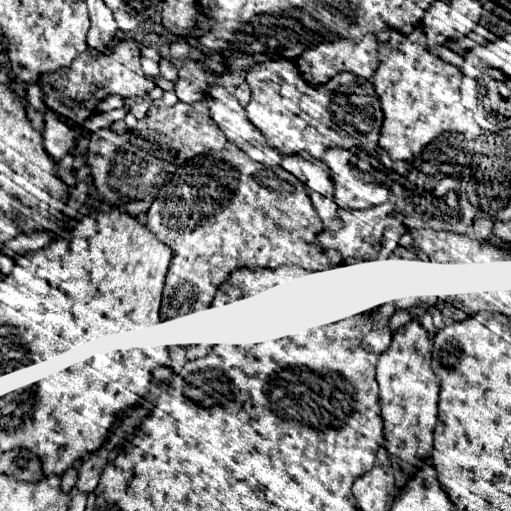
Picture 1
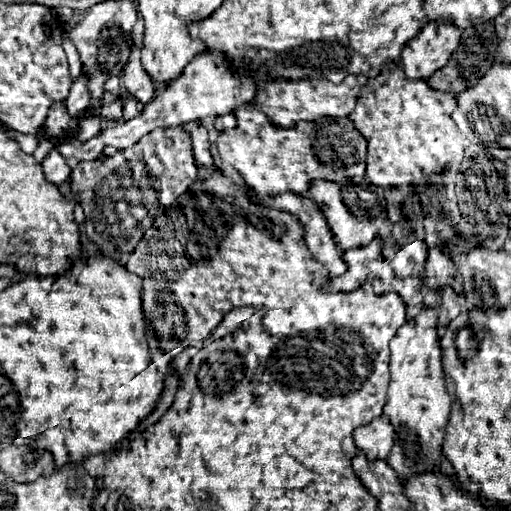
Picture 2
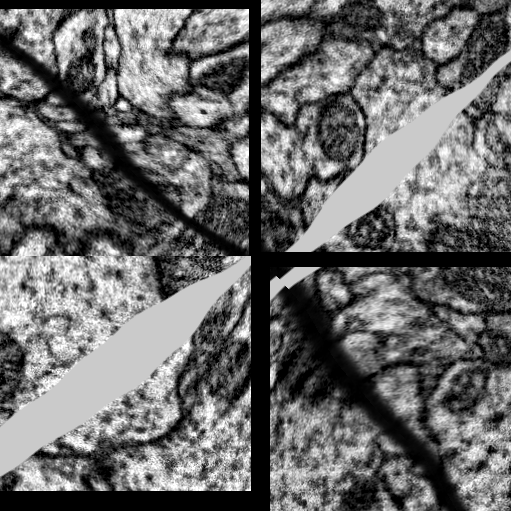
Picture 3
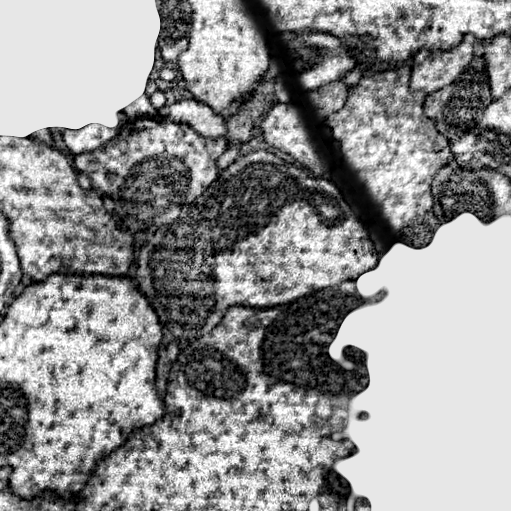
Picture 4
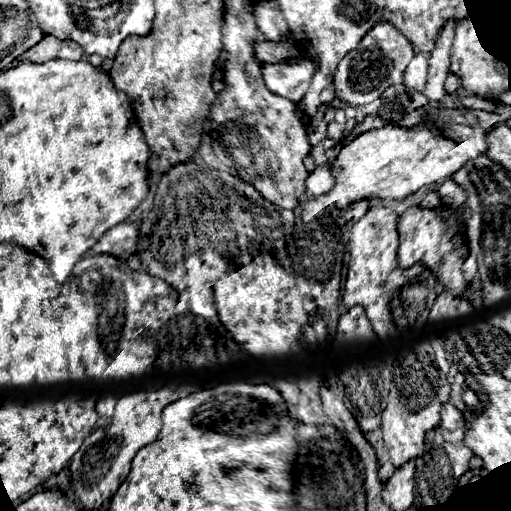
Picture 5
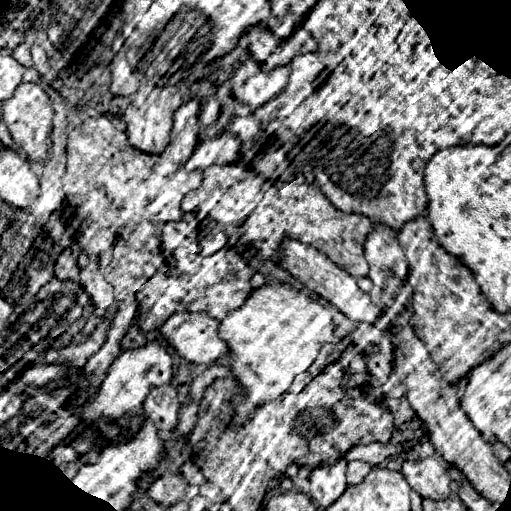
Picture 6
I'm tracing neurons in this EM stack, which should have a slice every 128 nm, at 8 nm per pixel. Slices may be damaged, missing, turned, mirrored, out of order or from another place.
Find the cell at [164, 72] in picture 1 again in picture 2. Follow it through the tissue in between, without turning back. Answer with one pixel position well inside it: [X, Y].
[139, 83]

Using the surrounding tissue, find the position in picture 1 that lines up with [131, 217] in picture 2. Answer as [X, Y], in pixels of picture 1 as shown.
[147, 182]

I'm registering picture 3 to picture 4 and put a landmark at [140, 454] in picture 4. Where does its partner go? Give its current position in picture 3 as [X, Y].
[167, 452]

